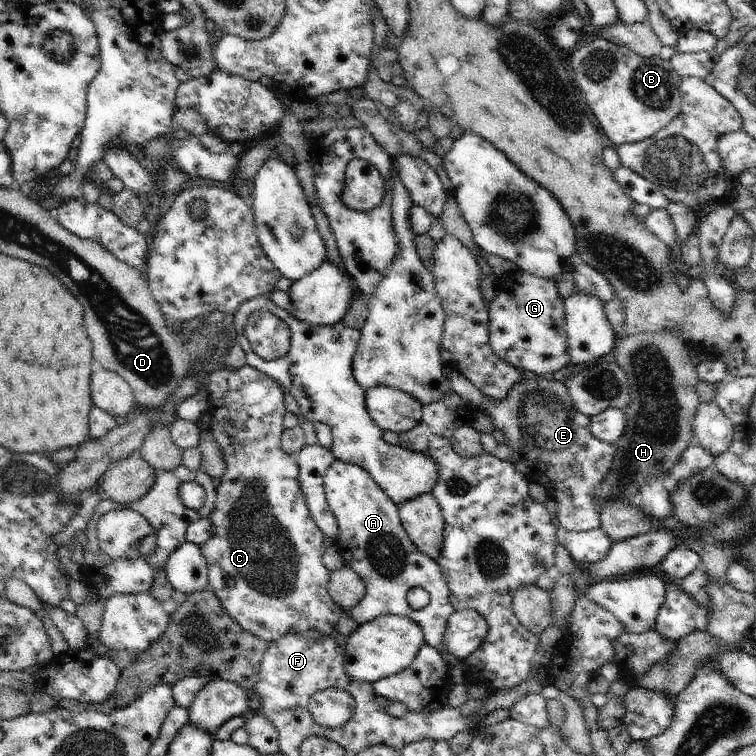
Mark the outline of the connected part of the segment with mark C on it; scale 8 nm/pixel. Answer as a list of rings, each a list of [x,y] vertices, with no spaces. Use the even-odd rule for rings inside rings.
[[[242,365],[239,369],[219,368],[210,375],[208,384],[209,406],[207,412],[212,418],[211,431],[216,440],[218,448],[222,451],[226,470],[225,475],[221,477],[219,486],[217,487],[214,508],[212,509],[209,519],[212,523],[212,538],[200,545],[206,560],[208,561],[208,588],[218,597],[222,608],[236,621],[242,630],[256,635],[258,638],[268,641],[269,644],[278,642],[280,638],[287,634],[301,635],[310,643],[320,643],[326,637],[330,637],[332,632],[336,630],[338,618],[345,614],[343,608],[332,600],[328,594],[327,584],[331,577],[331,572],[323,565],[323,534],[316,526],[310,511],[308,510],[304,493],[302,492],[300,481],[298,478],[299,468],[297,463],[297,454],[286,454],[281,449],[281,434],[283,433],[283,416],[286,412],[284,408],[284,390],[283,387],[276,382],[276,379],[270,378],[267,374],[260,372],[257,368],[250,365]]]

